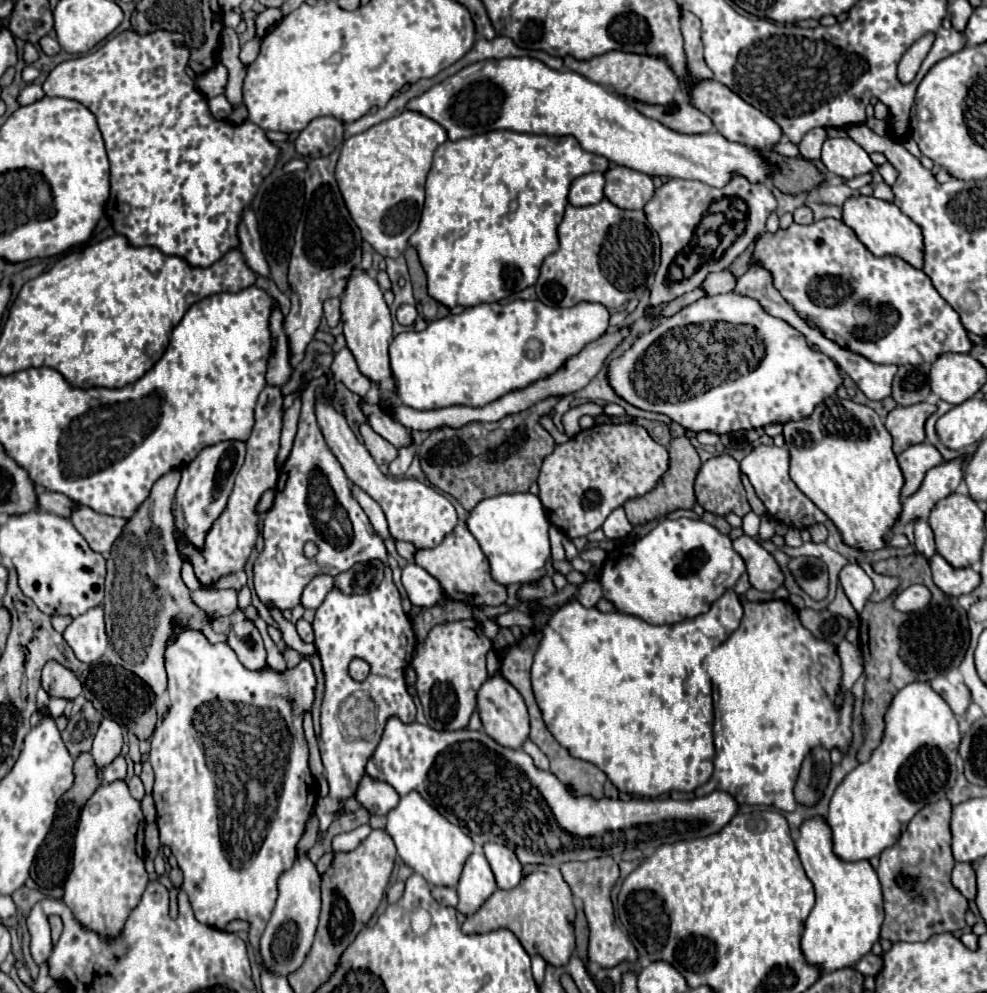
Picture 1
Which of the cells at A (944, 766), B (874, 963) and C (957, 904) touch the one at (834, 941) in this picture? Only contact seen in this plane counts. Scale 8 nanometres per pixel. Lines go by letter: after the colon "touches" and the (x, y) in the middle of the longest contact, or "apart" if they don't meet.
A: touches (834, 850)
B: touches (861, 957)
C: touches (883, 901)

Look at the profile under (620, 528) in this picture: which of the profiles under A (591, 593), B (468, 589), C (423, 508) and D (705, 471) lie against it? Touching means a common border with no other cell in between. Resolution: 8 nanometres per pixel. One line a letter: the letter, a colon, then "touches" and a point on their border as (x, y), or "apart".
A: apart
B: apart
C: apart
D: apart

